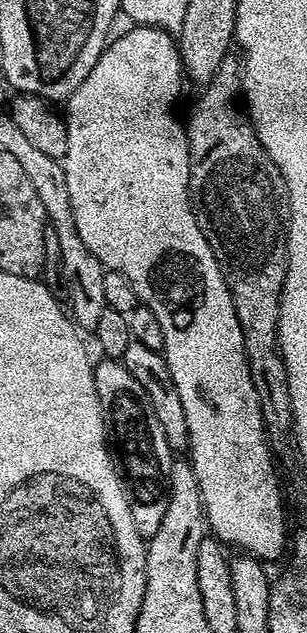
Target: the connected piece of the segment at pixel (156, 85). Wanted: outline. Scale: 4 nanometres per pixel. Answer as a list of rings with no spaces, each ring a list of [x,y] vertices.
[[[135,25],[132,29],[134,30],[120,35],[118,39],[115,37],[107,45],[102,51],[100,60],[96,60],[96,68],[88,72],[84,84],[80,84],[80,88],[76,88],[76,92],[72,92],[64,102],[64,107],[66,106],[64,117],[68,128],[68,152],[62,162],[62,167],[68,180],[68,196],[72,196],[76,230],[80,232],[80,238],[84,240],[84,244],[88,244],[92,256],[96,256],[96,260],[100,260],[107,270],[120,272],[120,276],[124,276],[124,280],[132,284],[139,303],[152,308],[156,320],[160,320],[160,329],[164,331],[164,344],[161,351],[166,356],[168,372],[172,372],[176,392],[180,392],[180,404],[184,404],[184,417],[188,420],[188,436],[190,437],[188,457],[196,472],[196,480],[200,484],[209,533],[227,547],[242,546],[238,548],[252,558],[259,560],[278,558],[282,554],[282,549],[284,549],[283,554],[287,549],[288,530],[286,534],[286,506],[282,503],[282,486],[278,483],[278,470],[274,467],[275,451],[268,437],[266,420],[262,417],[258,386],[252,384],[252,376],[244,352],[244,332],[240,328],[240,320],[232,304],[230,289],[224,280],[220,264],[200,228],[198,217],[194,214],[194,205],[190,202],[190,149],[186,139],[186,127],[183,119],[181,117],[178,119],[174,115],[174,101],[182,90],[182,82],[184,83],[178,43],[173,33],[162,30],[160,27]]]

